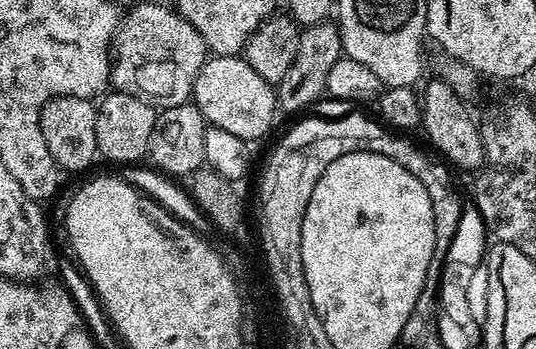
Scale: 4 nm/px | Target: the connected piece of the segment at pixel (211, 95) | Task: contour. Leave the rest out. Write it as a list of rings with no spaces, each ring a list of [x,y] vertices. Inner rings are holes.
[[[211,55],[200,70],[200,74],[196,74],[192,103],[200,110],[209,127],[228,130],[228,134],[236,134],[236,138],[247,142],[255,142],[254,140],[260,139],[261,136],[268,135],[270,127],[274,124],[274,112],[279,111],[275,89],[267,80],[260,78],[260,74],[256,74],[256,70],[252,70],[250,63],[241,55]]]

